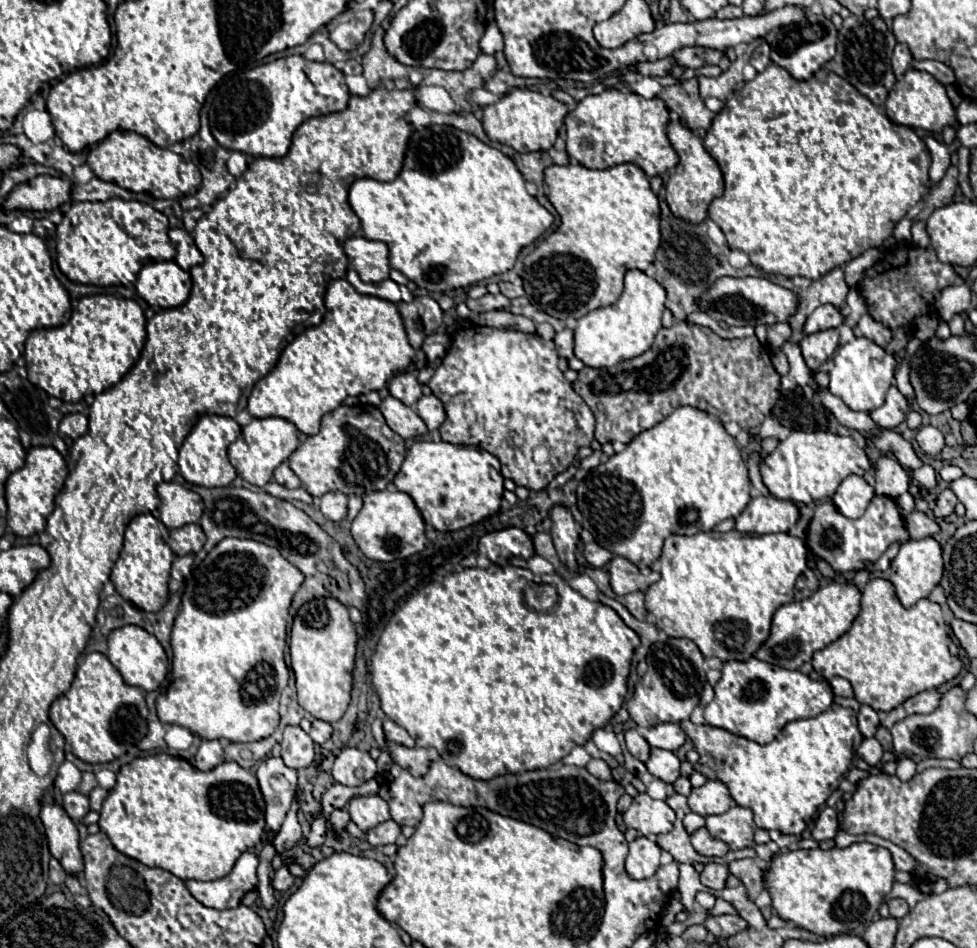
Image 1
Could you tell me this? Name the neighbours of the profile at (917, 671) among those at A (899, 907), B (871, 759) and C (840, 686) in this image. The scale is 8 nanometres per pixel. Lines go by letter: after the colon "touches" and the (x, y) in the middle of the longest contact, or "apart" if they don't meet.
A: apart
B: apart
C: touches (847, 681)

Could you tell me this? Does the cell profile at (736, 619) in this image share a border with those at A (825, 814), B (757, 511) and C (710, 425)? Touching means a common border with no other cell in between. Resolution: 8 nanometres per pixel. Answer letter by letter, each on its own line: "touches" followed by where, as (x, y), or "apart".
A: apart
B: touches (759, 534)
C: touches (681, 535)

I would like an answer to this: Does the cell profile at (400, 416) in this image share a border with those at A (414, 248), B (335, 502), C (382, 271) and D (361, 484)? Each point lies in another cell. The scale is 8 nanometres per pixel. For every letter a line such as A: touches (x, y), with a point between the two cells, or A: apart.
A: apart
B: apart
C: apart
D: touches (389, 426)

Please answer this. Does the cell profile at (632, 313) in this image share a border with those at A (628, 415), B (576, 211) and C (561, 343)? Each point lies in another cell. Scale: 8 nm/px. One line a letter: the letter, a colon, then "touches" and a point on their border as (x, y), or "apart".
A: touches (626, 359)
B: touches (618, 297)
C: touches (573, 342)

